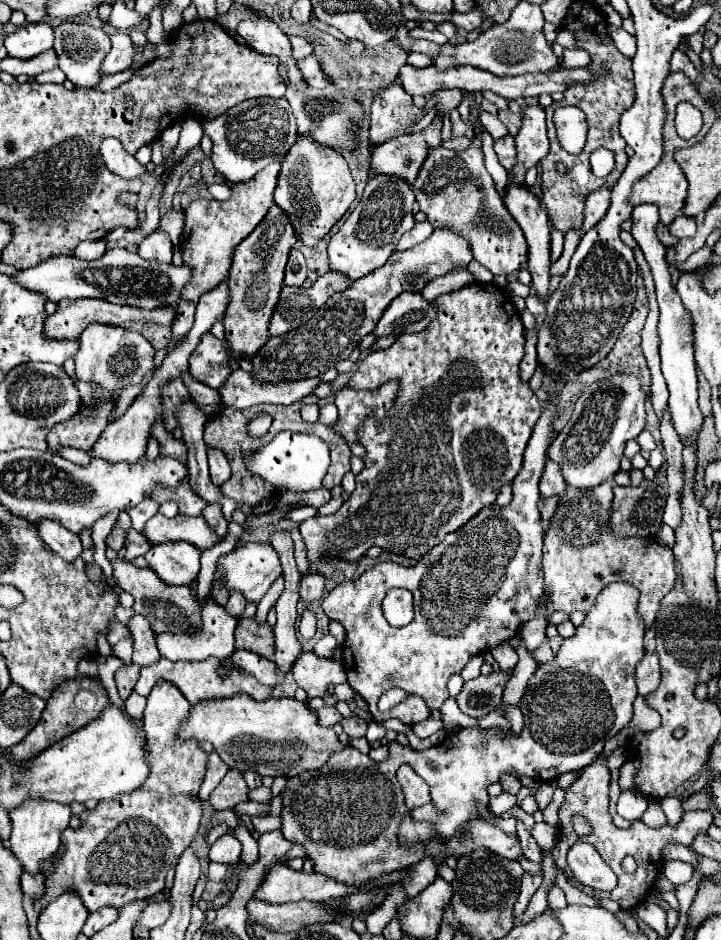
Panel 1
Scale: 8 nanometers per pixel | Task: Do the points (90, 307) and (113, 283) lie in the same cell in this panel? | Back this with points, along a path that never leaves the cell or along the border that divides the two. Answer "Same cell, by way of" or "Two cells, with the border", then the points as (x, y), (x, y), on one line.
Two cells, with the border (57, 303), (65, 299), (99, 298), (120, 306), (133, 306), (137, 309), (155, 310), (175, 307)

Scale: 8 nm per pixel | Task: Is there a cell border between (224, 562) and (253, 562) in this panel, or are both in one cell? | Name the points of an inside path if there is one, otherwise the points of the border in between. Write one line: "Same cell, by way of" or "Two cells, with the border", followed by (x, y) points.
Same cell, by way of (249, 557)

